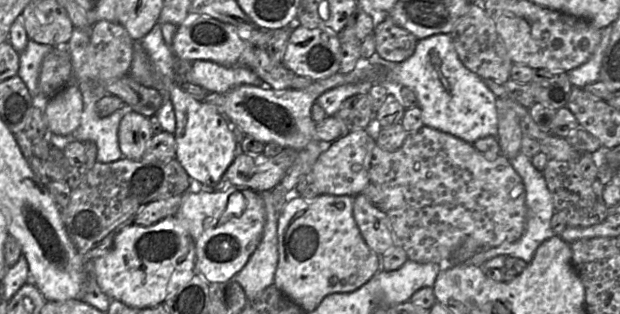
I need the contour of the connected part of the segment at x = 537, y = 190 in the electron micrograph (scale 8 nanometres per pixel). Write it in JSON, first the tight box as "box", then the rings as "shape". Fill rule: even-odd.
{"box":[463,153,555,267],"shape":[[[519,153],[517,156],[510,160],[510,163],[514,167],[515,171],[521,177],[526,194],[526,208],[527,208],[527,220],[526,227],[523,235],[515,242],[502,244],[495,248],[486,249],[473,255],[469,260],[463,264],[469,264],[477,267],[482,265],[488,260],[497,256],[511,256],[520,258],[526,263],[530,263],[538,249],[538,247],[546,240],[555,236],[555,233],[551,226],[551,219],[555,213],[555,207],[553,204],[552,195],[547,187],[545,178],[542,172],[538,171],[532,164],[531,160],[523,153]]]}

